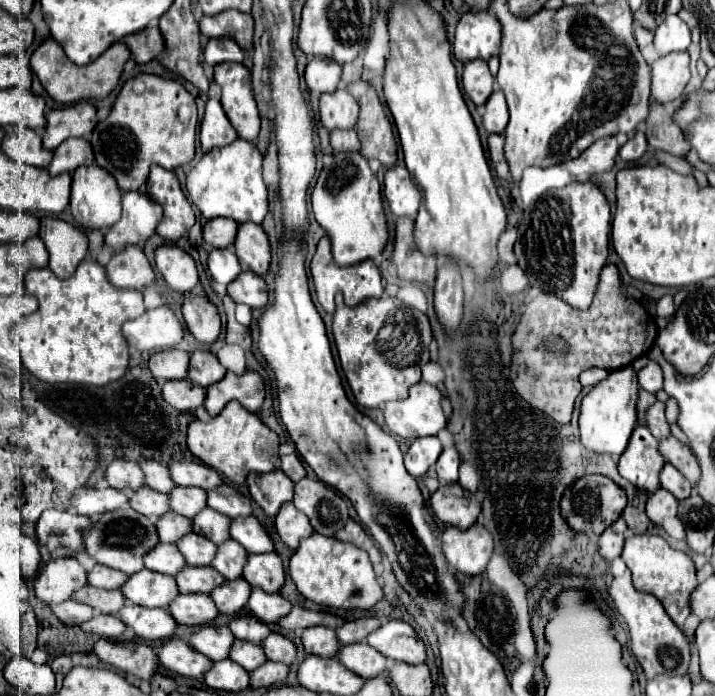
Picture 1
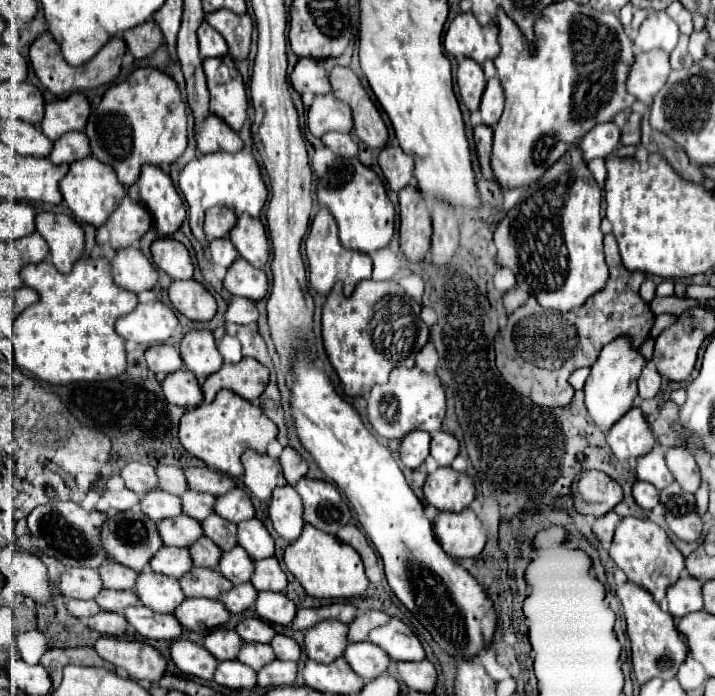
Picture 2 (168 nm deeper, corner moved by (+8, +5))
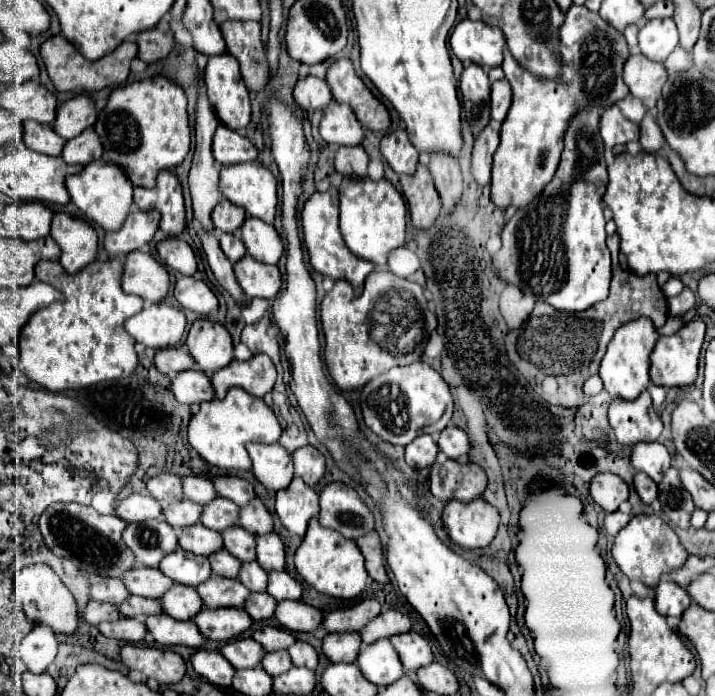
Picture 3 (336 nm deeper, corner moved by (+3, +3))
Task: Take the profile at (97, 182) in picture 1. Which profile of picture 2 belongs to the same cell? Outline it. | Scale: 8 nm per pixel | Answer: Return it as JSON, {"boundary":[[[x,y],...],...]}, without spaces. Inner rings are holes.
{"boundary":[[[94,155],[82,159],[82,161],[74,161],[74,165],[70,165],[68,175],[60,181],[58,187],[60,187],[60,193],[66,201],[66,205],[74,213],[74,217],[80,221],[86,221],[94,227],[102,225],[102,221],[106,221],[106,217],[110,217],[110,213],[114,213],[114,209],[118,207],[118,201],[122,201],[122,197],[126,195],[124,185],[118,181],[114,169],[110,169],[110,165],[106,165],[106,163],[100,163]]]}

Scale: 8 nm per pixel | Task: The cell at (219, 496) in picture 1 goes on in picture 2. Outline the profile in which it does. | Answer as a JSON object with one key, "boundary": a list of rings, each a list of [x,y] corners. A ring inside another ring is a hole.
{"boundary":[[[238,487],[216,499],[216,513],[232,523],[242,523],[246,519],[254,519],[256,515],[250,497]]]}

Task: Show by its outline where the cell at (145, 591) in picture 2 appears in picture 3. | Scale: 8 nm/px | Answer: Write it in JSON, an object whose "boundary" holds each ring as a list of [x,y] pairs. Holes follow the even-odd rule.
{"boundary":[[[173,583],[173,587],[165,591],[159,601],[163,613],[173,619],[193,619],[195,611],[201,611],[203,607],[203,601],[199,599],[199,595],[195,595],[195,589],[179,583]]]}

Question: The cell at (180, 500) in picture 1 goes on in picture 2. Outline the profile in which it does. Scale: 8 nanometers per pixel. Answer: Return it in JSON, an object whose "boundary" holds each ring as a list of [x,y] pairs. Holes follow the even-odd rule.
{"boundary":[[[186,491],[182,497],[182,509],[186,515],[204,521],[208,517],[208,513],[214,513],[214,501],[216,497],[208,495],[208,493],[196,493],[196,491]]]}

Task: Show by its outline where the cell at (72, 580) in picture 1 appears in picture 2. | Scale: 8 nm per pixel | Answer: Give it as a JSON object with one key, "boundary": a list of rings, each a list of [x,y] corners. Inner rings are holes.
{"boundary":[[[66,569],[60,577],[60,593],[72,599],[94,599],[104,589],[98,569]]]}

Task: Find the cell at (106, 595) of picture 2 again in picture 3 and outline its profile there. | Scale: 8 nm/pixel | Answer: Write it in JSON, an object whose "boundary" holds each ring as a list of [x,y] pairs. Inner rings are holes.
{"boundary":[[[127,597],[123,603],[117,605],[119,613],[123,617],[143,617],[143,615],[153,615],[153,613],[161,613],[159,601],[157,599],[149,599],[149,597]]]}

